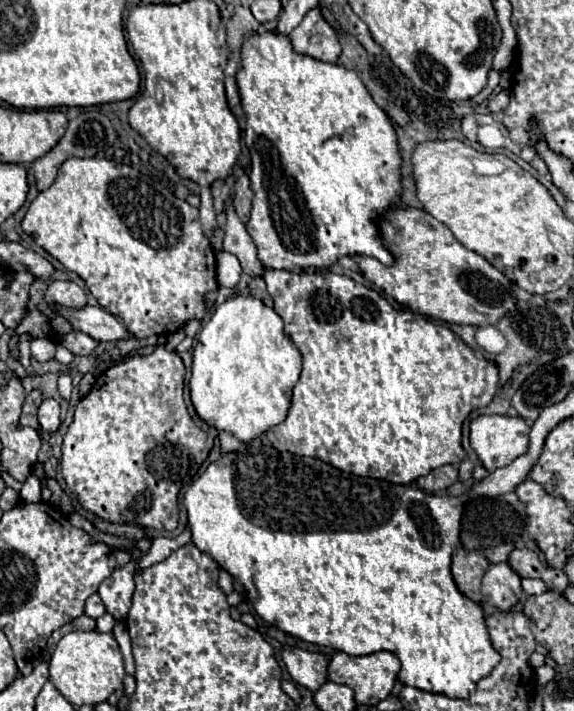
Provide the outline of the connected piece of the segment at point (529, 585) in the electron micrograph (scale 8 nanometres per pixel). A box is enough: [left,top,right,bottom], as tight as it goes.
[522,578,548,596]

